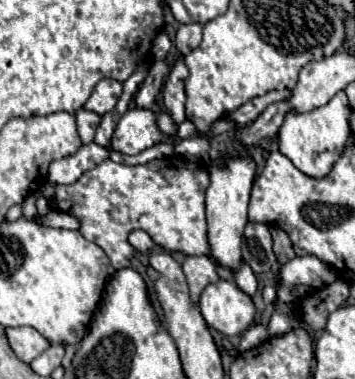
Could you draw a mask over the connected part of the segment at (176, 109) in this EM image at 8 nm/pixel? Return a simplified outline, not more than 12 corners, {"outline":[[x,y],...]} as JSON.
{"outline":[[177,58],[165,82],[163,104],[177,124],[185,120],[185,80]]}

